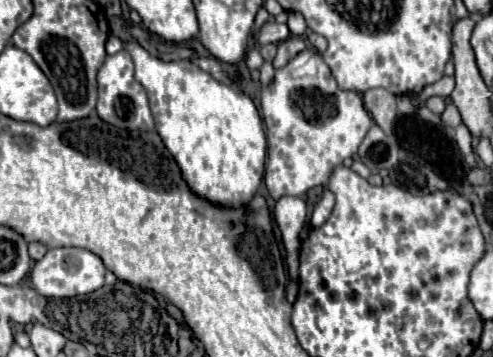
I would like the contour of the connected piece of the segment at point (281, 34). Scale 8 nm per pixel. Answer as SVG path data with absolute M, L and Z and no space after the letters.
M266 22L262 30L256 34L256 40L260 44L270 44L270 42L282 42L290 36L290 30L286 24L276 24L276 22Z

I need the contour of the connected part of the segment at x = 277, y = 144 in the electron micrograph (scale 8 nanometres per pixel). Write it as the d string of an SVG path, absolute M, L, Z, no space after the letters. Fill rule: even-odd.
M314 48L302 50L284 68L276 70L272 86L266 86L262 90L260 108L262 108L262 118L266 124L266 138L268 138L268 158L266 158L264 182L266 182L268 194L274 200L282 196L304 196L306 190L314 186L326 186L326 182L330 180L332 168L340 166L346 158L352 158L356 154L362 138L374 124L372 116L364 108L362 96L352 90L348 92L340 90L330 68L322 60L322 54L314 52Z

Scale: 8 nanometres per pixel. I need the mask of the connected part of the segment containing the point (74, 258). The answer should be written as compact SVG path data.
M52 248L46 252L42 260L38 260L30 272L32 284L38 290L38 294L46 298L72 298L82 296L98 290L104 284L106 268L102 260L92 254L90 250L82 248Z

